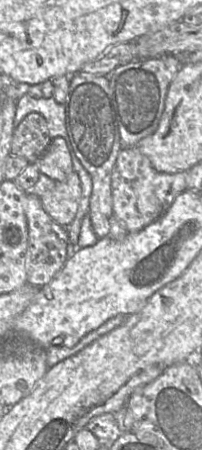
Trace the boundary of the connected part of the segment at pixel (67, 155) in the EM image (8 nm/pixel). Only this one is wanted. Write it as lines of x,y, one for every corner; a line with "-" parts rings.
61,137
52,138
45,153
36,162
40,173
56,182
65,180
74,171
71,150

